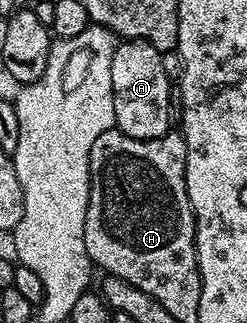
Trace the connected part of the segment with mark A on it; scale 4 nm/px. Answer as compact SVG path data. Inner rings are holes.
M127 39L122 40L115 48L113 55L113 91L114 91L114 115L115 115L115 124L118 130L121 130L129 137L133 137L135 140L153 140L159 139L163 135L170 132L171 127L171 91L173 95L173 83L171 87L171 81L163 61L165 59L164 54L157 50L156 47L151 43L147 42L144 39Z

